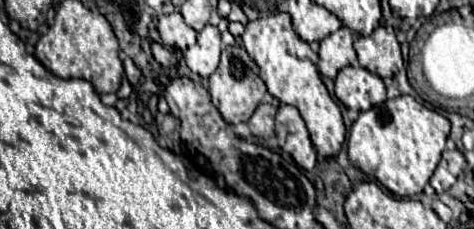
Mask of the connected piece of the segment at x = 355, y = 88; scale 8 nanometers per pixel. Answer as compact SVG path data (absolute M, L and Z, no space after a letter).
M346 66L338 72L336 98L348 108L364 112L386 100L386 86L380 76L368 72L362 66Z

